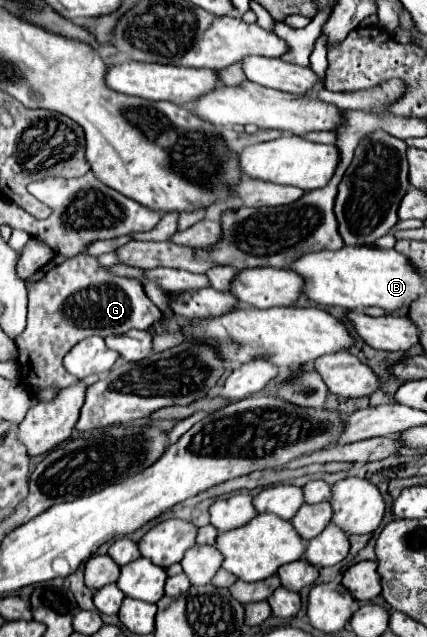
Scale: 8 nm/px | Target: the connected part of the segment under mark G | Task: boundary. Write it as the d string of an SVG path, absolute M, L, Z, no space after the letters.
M90 254L68 258L66 262L50 268L42 280L28 286L28 324L16 338L22 380L32 384L34 398L48 386L72 386L78 378L62 366L62 360L72 346L88 336L106 338L112 334L126 334L132 328L148 330L162 316L138 280L108 272L108 268Z

